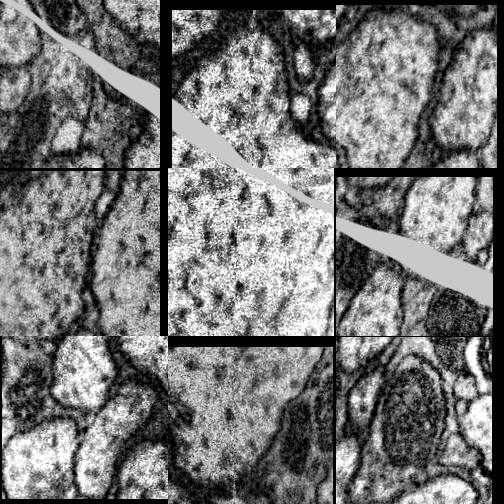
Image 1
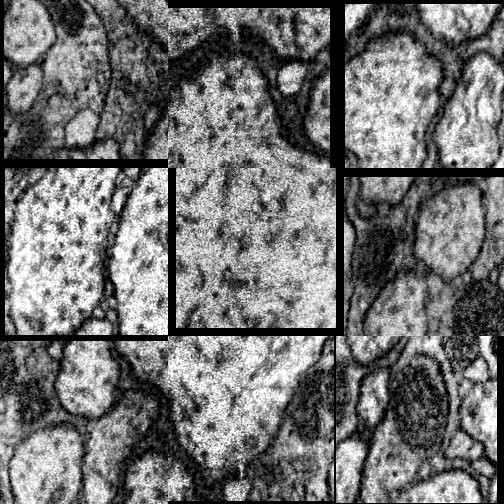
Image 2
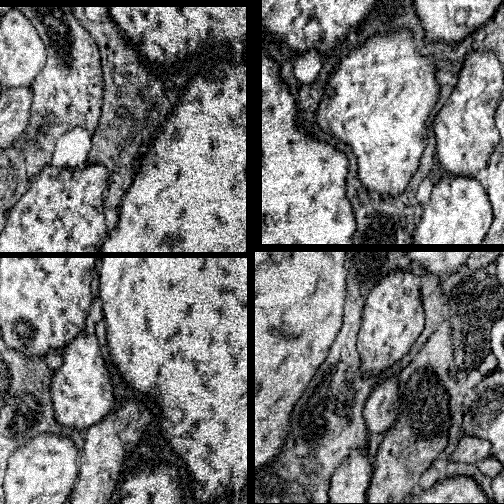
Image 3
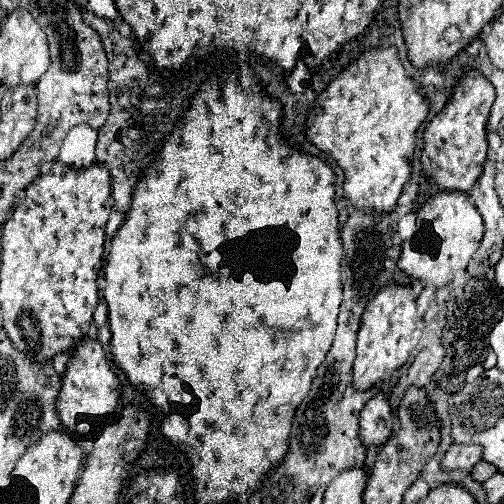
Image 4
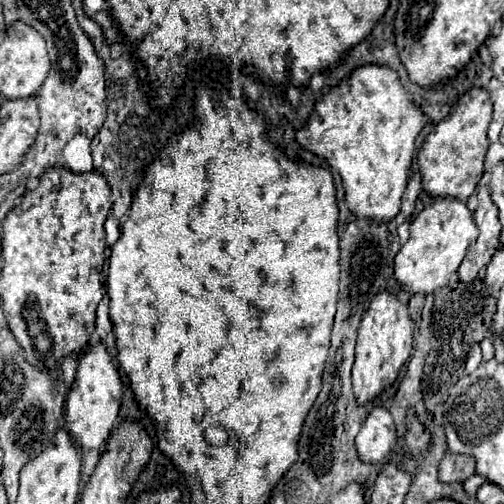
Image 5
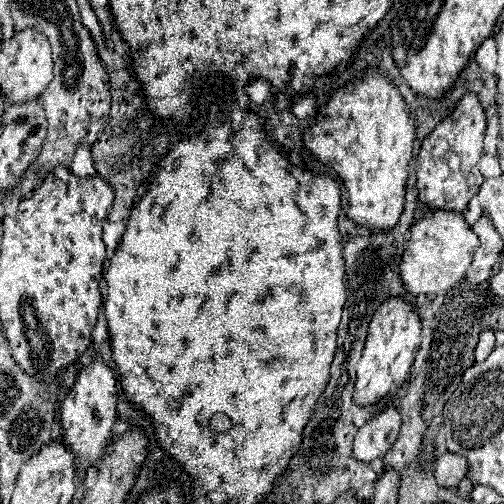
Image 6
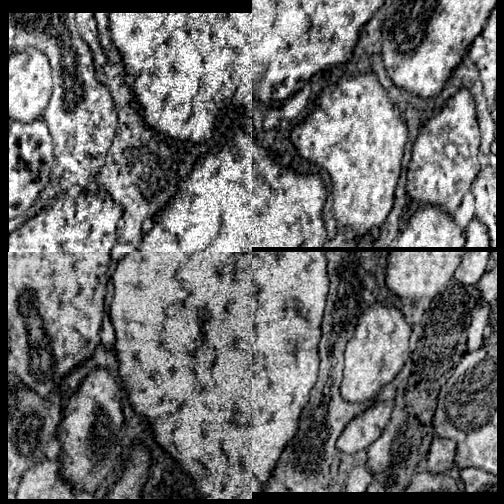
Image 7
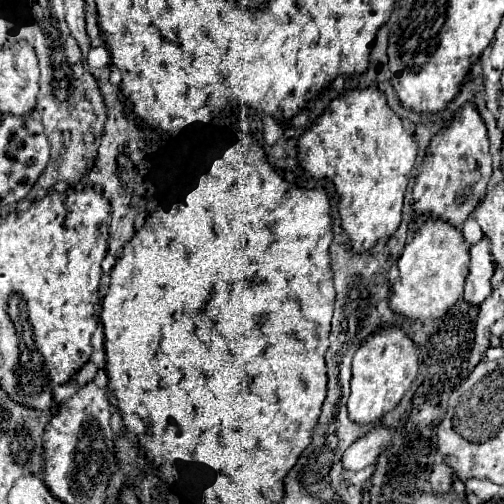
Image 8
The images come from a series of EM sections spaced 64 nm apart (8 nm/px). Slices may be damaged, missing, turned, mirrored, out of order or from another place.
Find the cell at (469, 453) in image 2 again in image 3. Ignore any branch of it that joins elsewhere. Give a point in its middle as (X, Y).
(471, 449)

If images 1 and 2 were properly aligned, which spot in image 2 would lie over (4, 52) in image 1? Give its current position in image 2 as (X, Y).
(18, 42)

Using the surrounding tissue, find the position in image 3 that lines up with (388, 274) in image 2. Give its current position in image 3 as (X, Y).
(383, 263)

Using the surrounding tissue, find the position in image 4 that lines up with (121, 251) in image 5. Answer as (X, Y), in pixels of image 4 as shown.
(121, 254)

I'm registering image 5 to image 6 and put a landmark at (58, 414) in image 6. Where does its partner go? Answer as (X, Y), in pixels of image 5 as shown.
(61, 420)

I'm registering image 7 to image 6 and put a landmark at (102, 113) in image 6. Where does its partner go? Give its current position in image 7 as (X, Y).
(109, 127)

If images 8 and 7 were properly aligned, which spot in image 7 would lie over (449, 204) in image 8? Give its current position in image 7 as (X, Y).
(440, 198)

